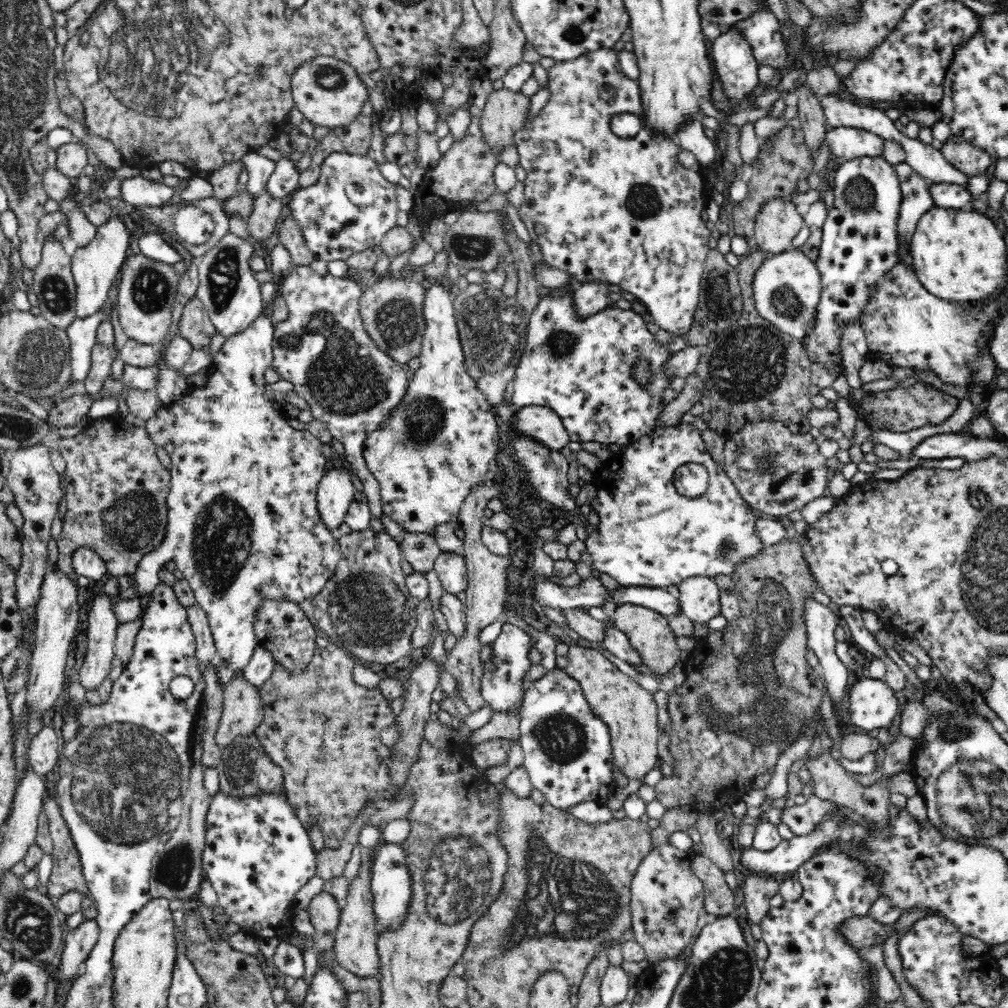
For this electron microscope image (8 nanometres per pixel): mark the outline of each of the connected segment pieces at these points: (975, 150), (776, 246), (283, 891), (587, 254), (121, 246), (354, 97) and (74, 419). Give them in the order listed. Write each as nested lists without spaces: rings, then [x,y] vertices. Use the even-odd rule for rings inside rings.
[[[950,135],[939,147],[946,160],[967,176],[984,174],[992,164],[990,154],[958,135]]]
[[[785,198],[766,200],[756,214],[752,246],[772,255],[780,254],[792,249],[791,242],[802,226],[804,219],[791,201]]]
[[[220,792],[216,793],[210,800],[208,816],[206,816],[206,834],[204,836],[204,852],[202,853],[204,878],[208,879],[216,891],[217,900],[229,916],[229,922],[241,926],[244,932],[253,934],[258,939],[276,938],[284,939],[286,934],[294,930],[291,926],[293,916],[291,914],[292,899],[296,892],[302,888],[311,878],[316,875],[317,854],[312,850],[309,832],[303,828],[300,820],[293,814],[292,808],[287,804],[286,794],[266,793],[239,800],[238,798],[226,796]]]
[[[600,49],[589,52],[586,56],[580,56],[572,62],[556,63],[553,68],[547,71],[547,77],[549,80],[548,91],[550,91],[548,102],[546,102],[535,121],[526,124],[514,135],[514,145],[520,155],[519,164],[527,172],[527,177],[523,182],[524,204],[519,208],[518,214],[527,227],[532,242],[538,245],[543,260],[551,267],[569,273],[572,278],[581,284],[602,282],[620,287],[622,290],[634,295],[637,302],[644,304],[646,313],[652,317],[652,321],[659,330],[672,333],[674,341],[677,341],[678,337],[687,337],[692,328],[696,308],[698,308],[700,300],[706,257],[709,251],[712,250],[708,244],[710,240],[709,222],[702,219],[702,213],[705,213],[709,199],[709,191],[706,186],[708,175],[702,171],[703,167],[697,170],[684,167],[678,160],[680,146],[674,143],[670,136],[666,136],[663,132],[657,132],[657,130],[653,130],[645,124],[639,81],[628,78],[622,72],[617,52],[614,49]],[[606,85],[614,88],[616,92],[614,101],[606,102],[598,97],[598,88]],[[622,112],[635,114],[642,120],[640,132],[632,138],[620,138],[611,131],[610,116],[612,114],[622,114]],[[536,224],[545,226],[544,234],[540,234],[540,236],[536,234],[536,230],[534,230]]]
[[[112,217],[109,222],[97,228],[97,233],[90,244],[77,248],[70,256],[71,274],[76,286],[76,319],[97,314],[105,306],[109,298],[108,292],[123,268],[128,250],[126,226],[118,217]]]
[[[317,56],[304,62],[290,80],[294,107],[314,126],[325,126],[329,129],[346,126],[360,115],[364,104],[369,100],[369,89],[360,76],[352,65],[334,56]]]
[[[79,391],[72,398],[52,406],[49,409],[47,422],[55,429],[78,425],[78,422],[88,415],[92,404],[91,396]]]

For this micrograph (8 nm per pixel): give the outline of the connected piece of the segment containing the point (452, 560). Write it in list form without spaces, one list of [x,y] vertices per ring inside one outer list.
[[[442,551],[436,558],[433,569],[446,592],[463,596],[468,586],[468,573],[462,554]]]

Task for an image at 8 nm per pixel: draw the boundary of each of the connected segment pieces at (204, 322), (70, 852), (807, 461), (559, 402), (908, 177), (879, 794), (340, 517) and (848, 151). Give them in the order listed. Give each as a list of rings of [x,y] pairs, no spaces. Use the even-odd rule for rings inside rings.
[[[193,297],[184,306],[177,335],[184,338],[192,346],[192,350],[198,350],[208,348],[216,334],[202,302]]]
[[[55,799],[43,802],[43,812],[49,821],[49,831],[53,838],[52,874],[46,895],[52,900],[58,900],[68,892],[78,892],[83,900],[90,892],[81,871],[79,852],[68,824]]]
[[[780,421],[749,424],[726,440],[724,472],[728,475],[728,479],[736,485],[742,499],[750,506],[756,510],[762,510],[766,514],[772,514],[772,516],[786,516],[794,510],[800,511],[810,500],[824,496],[824,490],[828,486],[830,469],[826,466],[826,458],[818,453],[819,443],[810,433],[790,432],[790,429]]]
[[[572,295],[562,298],[542,298],[536,314],[529,318],[527,340],[522,356],[515,368],[513,386],[507,395],[508,405],[516,410],[533,406],[550,408],[561,419],[572,442],[600,442],[602,444],[629,445],[654,428],[654,420],[665,408],[662,390],[668,388],[672,378],[662,371],[662,364],[670,358],[670,352],[654,340],[648,332],[642,315],[633,311],[621,311],[607,307],[592,318],[579,319],[573,310]],[[642,361],[648,361],[648,380],[640,384],[633,370]]]
[[[906,162],[895,164],[894,168],[899,176],[903,194],[897,233],[900,238],[904,238],[910,244],[912,232],[916,230],[916,222],[920,220],[924,212],[928,212],[935,206],[929,193],[929,185],[932,182],[921,177]]]
[[[827,749],[824,754],[816,760],[810,760],[807,763],[808,770],[812,779],[814,779],[814,795],[822,800],[832,800],[836,802],[836,805],[842,807],[848,807],[852,811],[858,813],[861,818],[866,818],[872,823],[884,823],[889,820],[889,797],[892,794],[888,793],[883,782],[878,781],[872,786],[860,786],[846,774],[846,770],[841,766],[839,762],[836,762],[832,756],[830,756]]]
[[[344,467],[339,470],[333,468],[320,479],[317,488],[316,509],[320,513],[320,521],[337,536],[350,504],[355,501],[354,478]]]
[[[839,126],[831,127],[826,134],[826,145],[835,156],[834,170],[828,174],[830,187],[833,186],[834,172],[840,164],[860,158],[860,156],[878,156],[883,154],[884,141],[881,136],[862,128]]]

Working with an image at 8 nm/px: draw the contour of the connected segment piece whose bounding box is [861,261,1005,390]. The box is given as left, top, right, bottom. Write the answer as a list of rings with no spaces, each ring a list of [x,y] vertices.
[[[898,262],[896,268],[884,276],[884,282],[880,283],[878,292],[874,294],[874,298],[870,300],[870,304],[866,306],[866,310],[861,313],[863,332],[868,341],[869,354],[868,359],[880,360],[889,363],[891,366],[912,366],[918,370],[926,370],[926,366],[931,366],[932,370],[940,376],[940,380],[947,384],[962,384],[962,386],[976,386],[977,389],[989,390],[995,382],[995,372],[997,369],[994,359],[990,353],[980,355],[980,351],[976,349],[977,341],[985,332],[985,326],[992,314],[999,308],[1001,300],[1005,300],[1004,293],[998,302],[992,302],[990,306],[986,306],[984,310],[975,315],[966,315],[964,304],[952,304],[952,302],[944,302],[936,296],[928,293],[923,288],[916,277],[913,268]]]

